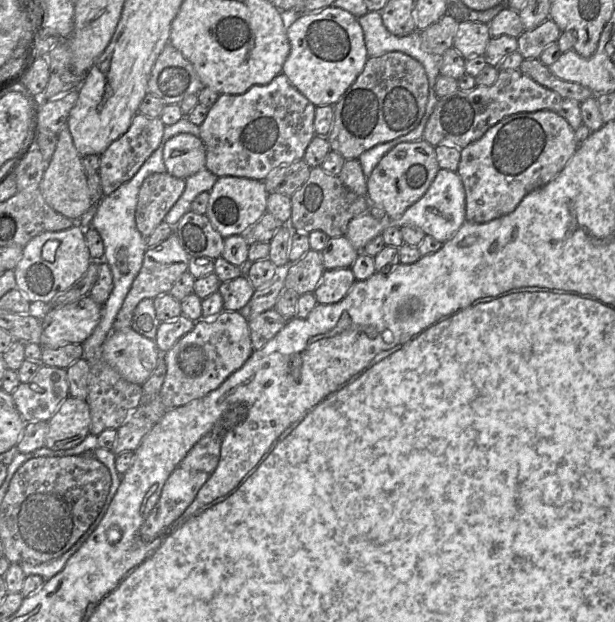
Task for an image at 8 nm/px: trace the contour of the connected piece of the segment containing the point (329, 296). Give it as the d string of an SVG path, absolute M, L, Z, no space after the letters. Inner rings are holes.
M351 268L325 270L313 293L319 304L334 304L348 294L355 281Z

